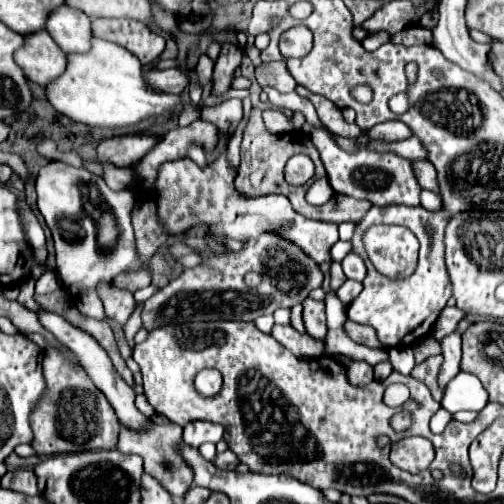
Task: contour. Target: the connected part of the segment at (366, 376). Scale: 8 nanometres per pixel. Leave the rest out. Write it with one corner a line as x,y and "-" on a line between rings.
352,360
348,366
348,380
356,386
364,386
374,380
374,368
364,360

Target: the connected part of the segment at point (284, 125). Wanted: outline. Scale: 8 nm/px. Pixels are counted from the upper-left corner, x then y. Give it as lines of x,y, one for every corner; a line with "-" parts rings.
266,110
264,124
270,132
290,132
292,130
292,120
286,118
280,110

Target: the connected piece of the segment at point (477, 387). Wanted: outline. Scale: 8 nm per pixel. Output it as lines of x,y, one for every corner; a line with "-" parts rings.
460,372
452,384
448,384
448,392
442,398
442,406
454,414
458,410
480,412
488,402
488,394
476,376

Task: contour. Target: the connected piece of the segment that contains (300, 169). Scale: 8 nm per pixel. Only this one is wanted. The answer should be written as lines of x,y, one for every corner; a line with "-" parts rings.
294,156
288,160
284,168
284,178
296,186
306,184
306,180
310,180
312,176
314,176
314,164
308,156

